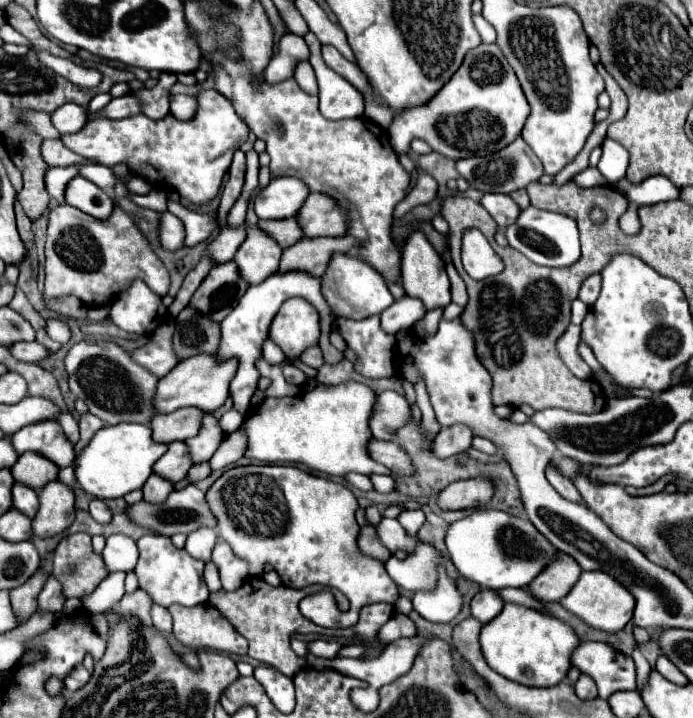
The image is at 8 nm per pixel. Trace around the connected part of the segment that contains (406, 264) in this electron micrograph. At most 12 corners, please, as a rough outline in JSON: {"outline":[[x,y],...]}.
{"outline":[[424,234],[402,248],[402,286],[426,310],[450,304],[444,260]]}

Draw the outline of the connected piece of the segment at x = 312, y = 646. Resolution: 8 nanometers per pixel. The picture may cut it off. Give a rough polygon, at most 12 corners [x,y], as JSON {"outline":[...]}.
{"outline":[[314,640],[308,654],[334,658],[340,650],[338,642]]}

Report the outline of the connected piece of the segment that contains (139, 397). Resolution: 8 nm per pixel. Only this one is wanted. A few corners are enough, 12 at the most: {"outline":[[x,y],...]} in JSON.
{"outline":[[78,342],[70,390],[106,424],[148,424],[156,376],[114,342]]}

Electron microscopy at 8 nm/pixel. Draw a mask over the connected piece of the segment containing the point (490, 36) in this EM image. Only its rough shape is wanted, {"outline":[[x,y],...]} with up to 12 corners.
{"outline":[[474,16],[476,30],[484,44],[496,42],[496,30],[482,18]]}

